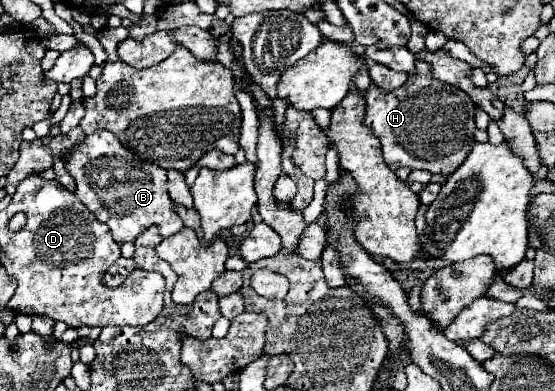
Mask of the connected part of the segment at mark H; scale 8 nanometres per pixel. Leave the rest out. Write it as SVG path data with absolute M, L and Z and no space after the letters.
M439 82L439 90L435 90L435 92L437 94L429 94L431 96L429 100L423 100L427 94L401 94L401 88L397 88L393 92L381 92L375 84L369 86L365 124L379 136L381 146L383 146L385 164L391 170L407 166L411 170L419 168L419 170L427 170L431 174L449 176L463 164L463 160L471 152L471 146L475 144L475 140L473 140L475 104L471 102L471 98L467 98L467 94L463 94L463 90L443 84L443 82Z

